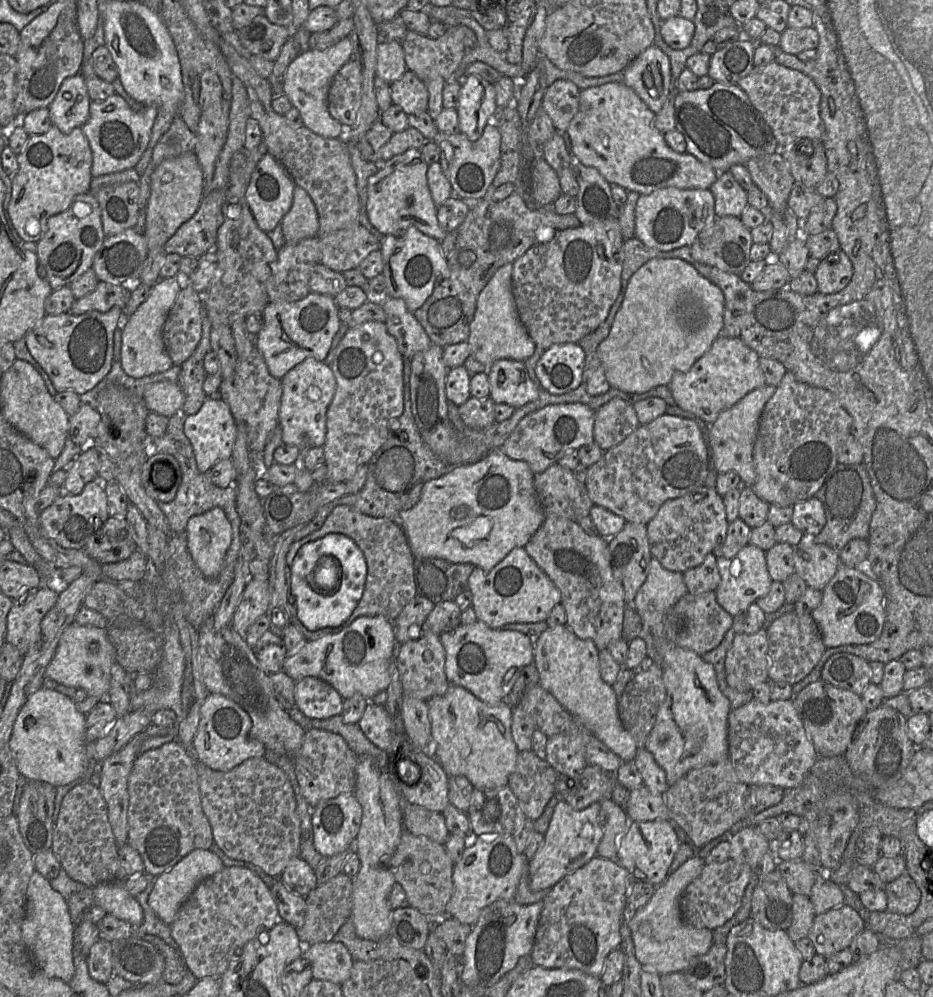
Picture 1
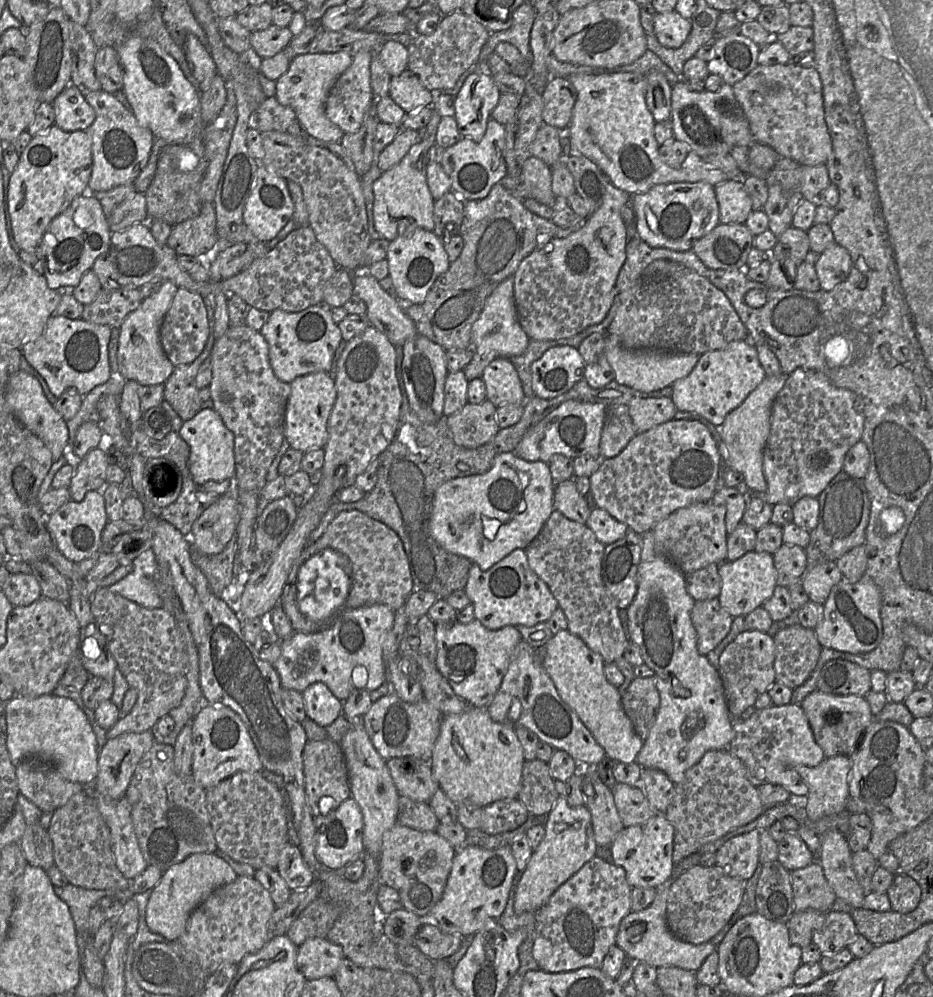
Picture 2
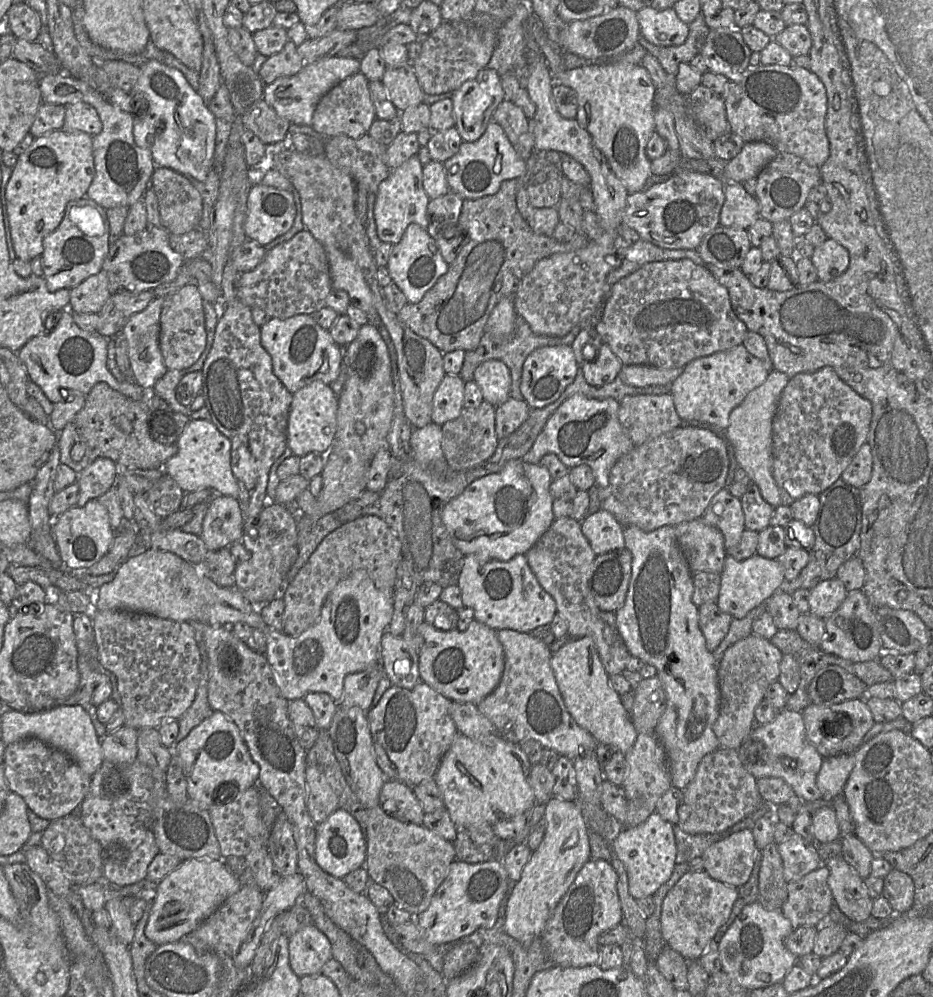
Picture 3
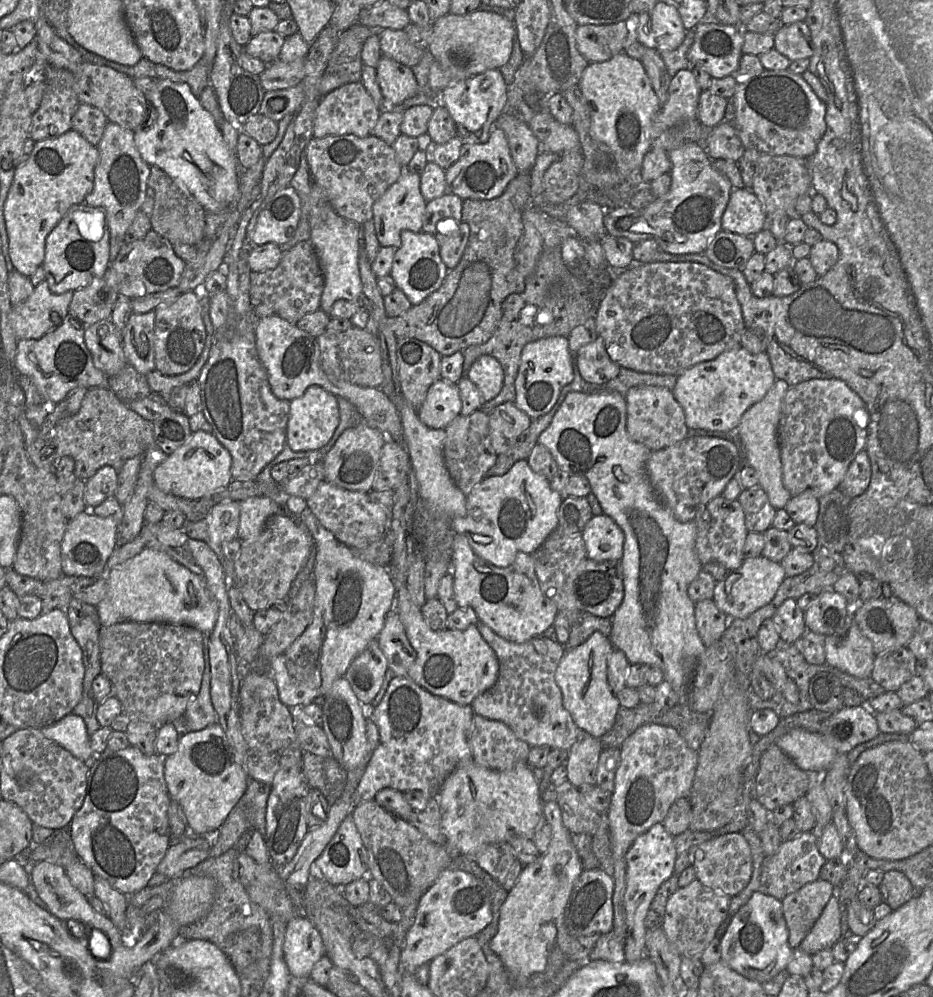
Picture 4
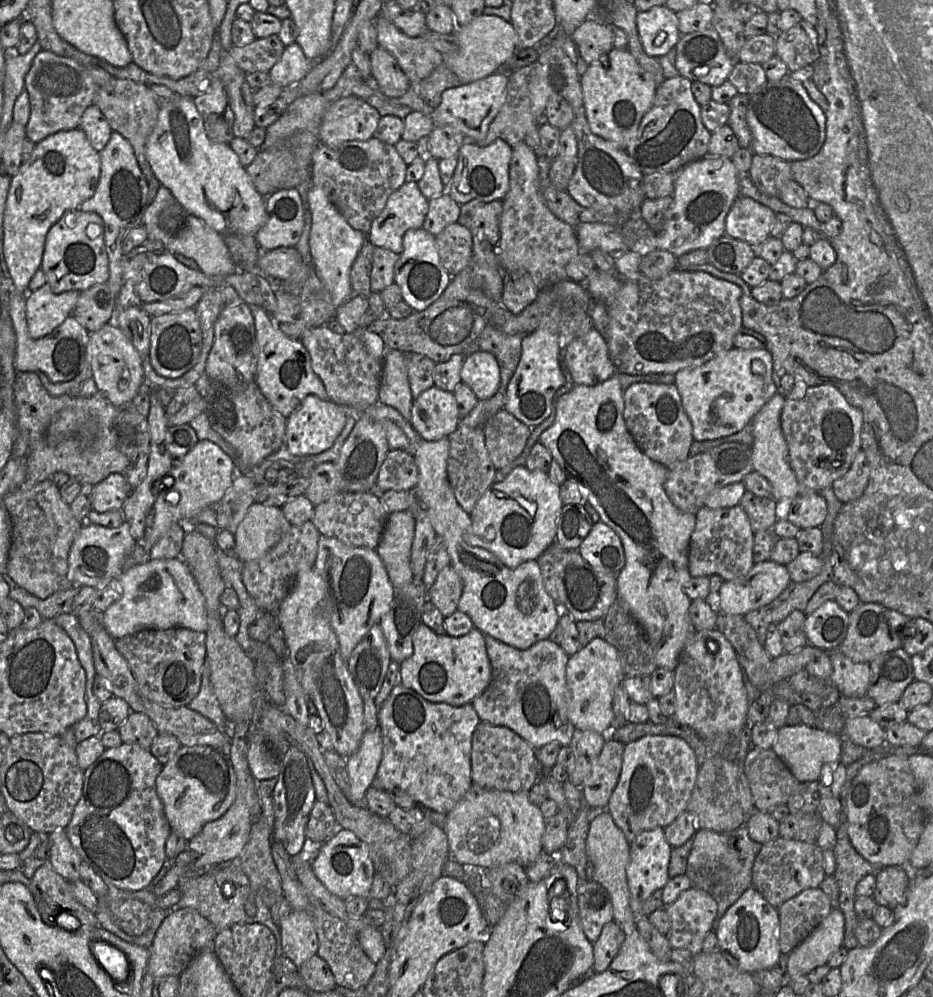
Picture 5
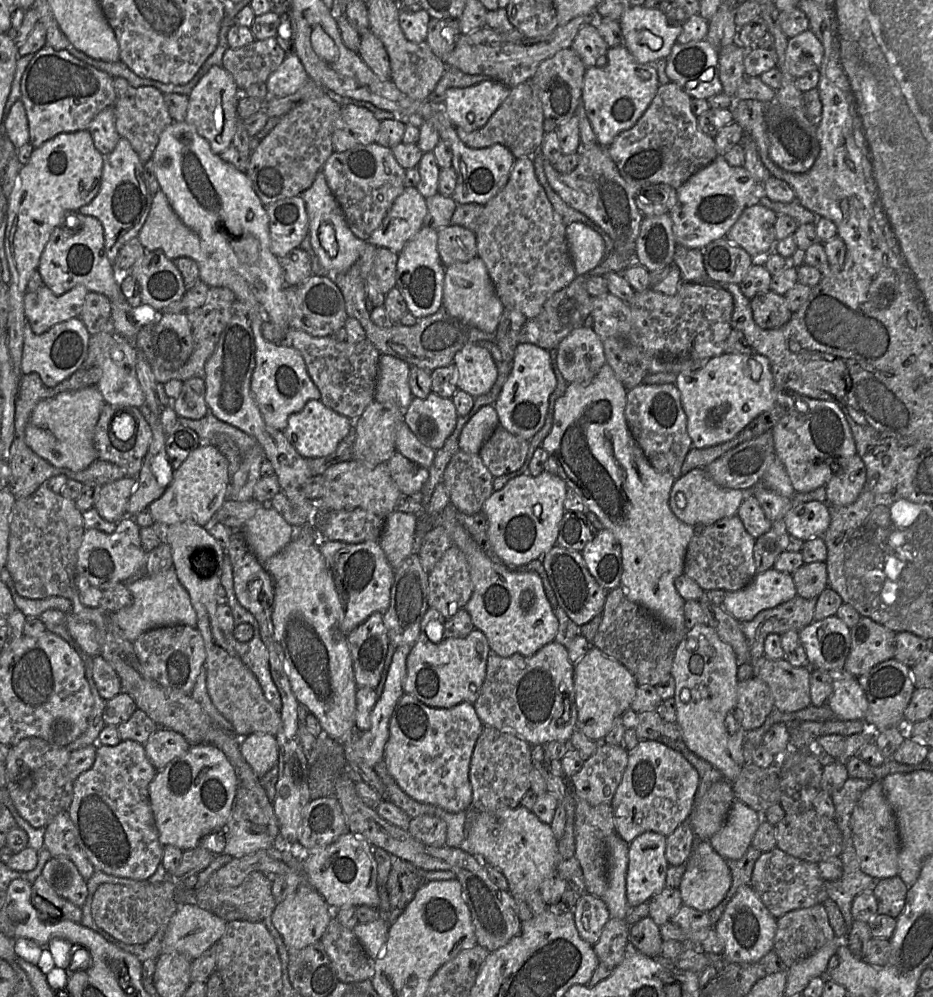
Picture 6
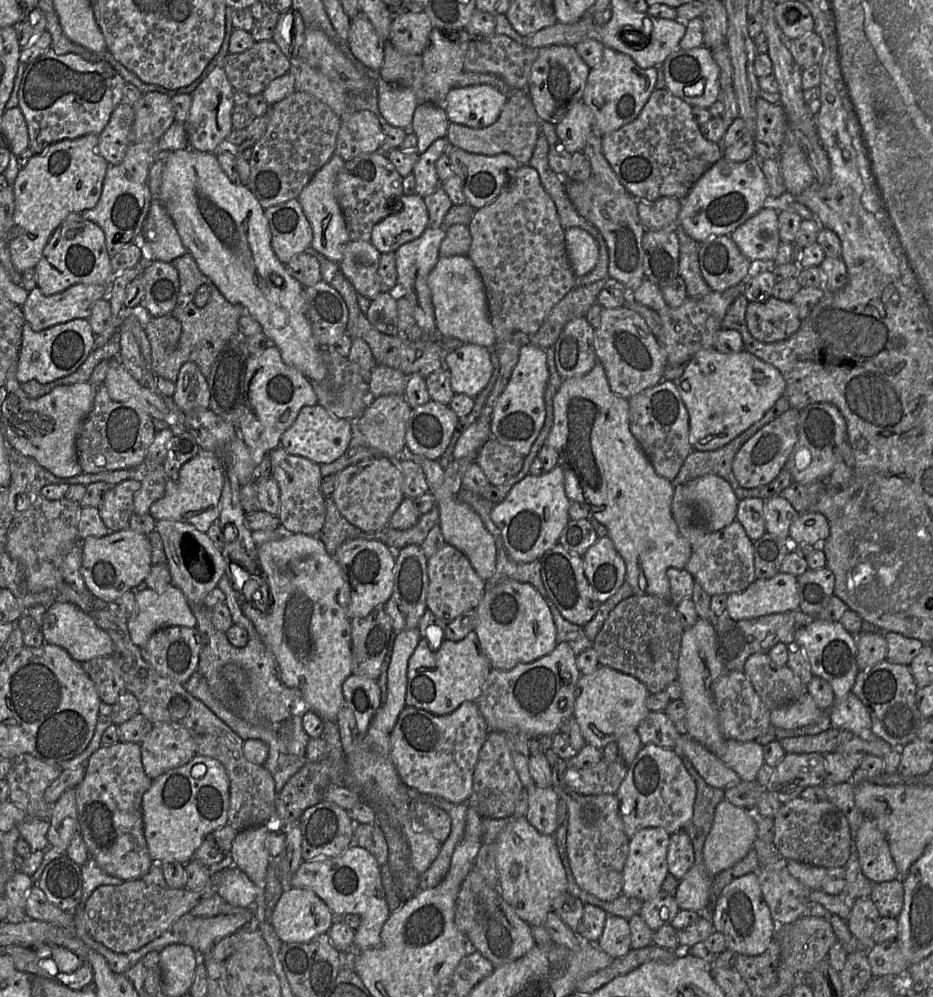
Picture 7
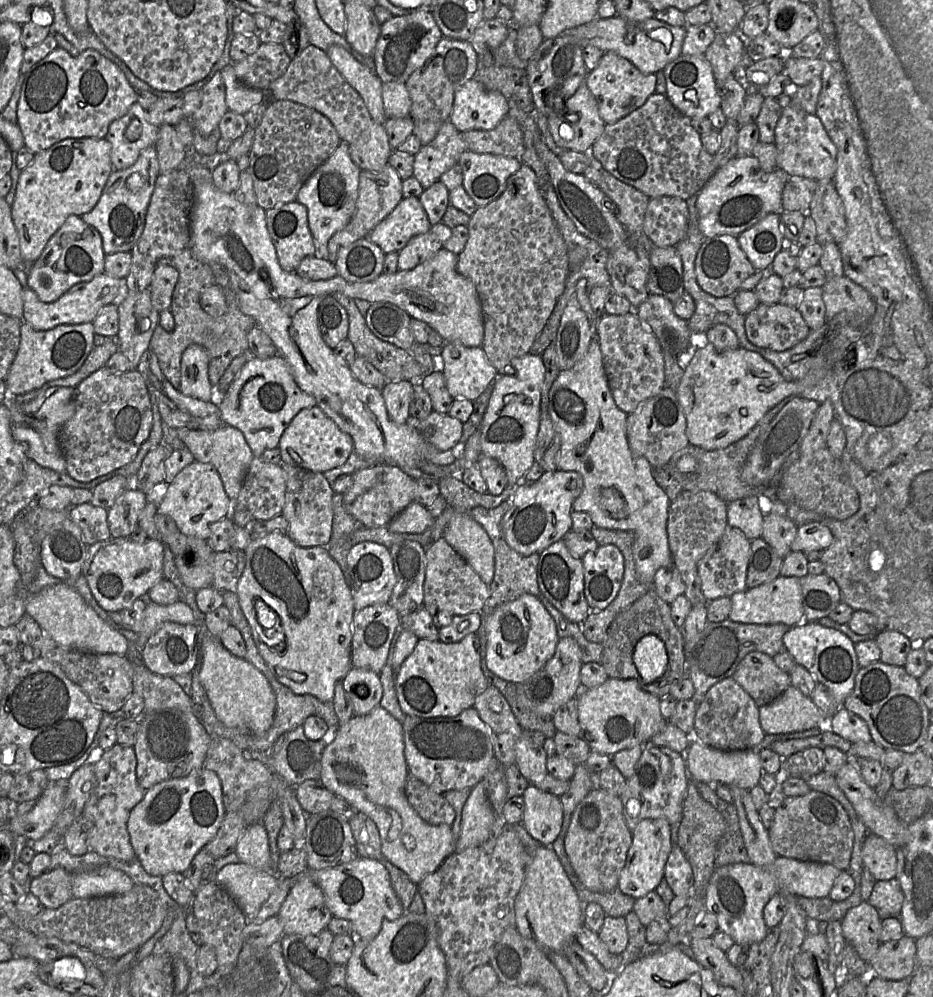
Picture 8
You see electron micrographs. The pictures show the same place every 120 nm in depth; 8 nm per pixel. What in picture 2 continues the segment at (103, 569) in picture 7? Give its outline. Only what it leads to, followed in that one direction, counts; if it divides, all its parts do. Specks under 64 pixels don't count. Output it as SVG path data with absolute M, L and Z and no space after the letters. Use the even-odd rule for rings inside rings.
M91 490L87 492L82 501L76 502L70 499L48 516L47 529L55 546L63 556L73 563L79 563L100 553L101 535L107 522L108 517L102 491Z

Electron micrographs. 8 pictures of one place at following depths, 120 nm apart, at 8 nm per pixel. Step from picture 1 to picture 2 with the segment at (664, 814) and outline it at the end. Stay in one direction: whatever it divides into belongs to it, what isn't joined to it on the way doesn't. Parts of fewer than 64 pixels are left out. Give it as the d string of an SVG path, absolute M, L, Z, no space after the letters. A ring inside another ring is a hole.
M617 782L610 790L624 827L645 823L657 814L640 787Z

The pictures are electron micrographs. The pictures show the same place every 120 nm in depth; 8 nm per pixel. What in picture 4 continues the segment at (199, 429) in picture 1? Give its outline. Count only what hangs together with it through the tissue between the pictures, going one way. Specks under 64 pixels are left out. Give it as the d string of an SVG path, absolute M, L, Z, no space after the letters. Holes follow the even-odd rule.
M198 430L172 454L166 456L154 470L154 484L164 493L188 500L198 500L223 488L233 480L230 452L212 433ZM254 496L240 501L240 520L237 539L255 541L264 529L267 519L281 511L281 506L266 496Z

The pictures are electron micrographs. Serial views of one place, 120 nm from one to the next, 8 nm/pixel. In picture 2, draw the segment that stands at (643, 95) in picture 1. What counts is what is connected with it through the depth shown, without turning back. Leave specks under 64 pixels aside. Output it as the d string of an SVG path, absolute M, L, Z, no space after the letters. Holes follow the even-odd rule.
M650 71L646 75L647 91L646 104L656 123L671 118L671 90L672 86L666 77L657 71Z

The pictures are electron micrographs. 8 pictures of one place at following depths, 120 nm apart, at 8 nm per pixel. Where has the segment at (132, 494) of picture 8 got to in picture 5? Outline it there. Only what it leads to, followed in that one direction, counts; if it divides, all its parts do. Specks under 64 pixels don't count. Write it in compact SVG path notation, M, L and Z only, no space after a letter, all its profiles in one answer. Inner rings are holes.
M111 473L107 478L93 486L92 509L98 513L121 510L132 490L121 473Z

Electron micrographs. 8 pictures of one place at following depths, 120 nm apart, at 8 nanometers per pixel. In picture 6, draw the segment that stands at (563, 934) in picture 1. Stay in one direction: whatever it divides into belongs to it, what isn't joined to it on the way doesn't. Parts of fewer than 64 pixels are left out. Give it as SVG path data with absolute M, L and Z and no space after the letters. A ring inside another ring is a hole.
M587 892L580 896L574 909L574 921L584 941L594 945L609 919L607 905L601 898Z

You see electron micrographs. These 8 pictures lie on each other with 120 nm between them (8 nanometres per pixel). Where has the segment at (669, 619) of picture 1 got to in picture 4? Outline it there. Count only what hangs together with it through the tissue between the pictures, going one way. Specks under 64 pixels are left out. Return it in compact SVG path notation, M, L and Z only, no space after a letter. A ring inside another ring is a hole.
M712 599L695 603L696 629L706 647L720 640L729 621L730 618L718 609Z

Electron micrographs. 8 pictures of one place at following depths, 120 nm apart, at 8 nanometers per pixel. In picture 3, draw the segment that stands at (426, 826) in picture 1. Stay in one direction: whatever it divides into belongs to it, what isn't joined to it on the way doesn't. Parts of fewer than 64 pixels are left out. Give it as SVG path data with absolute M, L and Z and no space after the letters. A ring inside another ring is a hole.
M387 780L381 788L379 806L404 823L422 825L425 812L412 789L398 780Z

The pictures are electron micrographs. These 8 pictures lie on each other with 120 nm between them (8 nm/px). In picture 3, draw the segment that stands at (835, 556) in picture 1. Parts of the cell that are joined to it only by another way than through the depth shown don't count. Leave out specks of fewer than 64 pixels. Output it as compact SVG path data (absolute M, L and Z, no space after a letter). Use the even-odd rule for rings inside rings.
M837 577L819 583L810 590L809 613L825 620L839 608L847 593Z

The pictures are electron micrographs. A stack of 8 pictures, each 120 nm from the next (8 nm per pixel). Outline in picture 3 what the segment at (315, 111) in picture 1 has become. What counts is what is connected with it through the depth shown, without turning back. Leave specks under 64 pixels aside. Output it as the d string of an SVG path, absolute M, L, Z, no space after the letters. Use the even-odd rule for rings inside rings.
M338 55L322 58L307 65L293 76L280 77L265 85L263 99L281 117L289 122L311 126L316 106L320 99L347 77L360 72L360 59Z

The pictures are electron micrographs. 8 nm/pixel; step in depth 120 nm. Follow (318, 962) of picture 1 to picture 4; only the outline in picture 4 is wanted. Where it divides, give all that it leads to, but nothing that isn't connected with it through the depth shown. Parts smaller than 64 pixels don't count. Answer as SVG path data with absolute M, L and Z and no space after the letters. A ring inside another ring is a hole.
M304 915L287 922L283 954L291 976L296 978L309 978L313 966L325 955L320 932Z

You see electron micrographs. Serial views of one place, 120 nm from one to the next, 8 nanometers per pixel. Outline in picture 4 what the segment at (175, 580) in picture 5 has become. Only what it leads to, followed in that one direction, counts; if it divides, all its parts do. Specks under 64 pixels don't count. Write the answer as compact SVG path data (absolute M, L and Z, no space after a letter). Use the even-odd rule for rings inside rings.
M145 547L138 555L136 555L132 559L126 561L121 565L114 567L111 570L106 571L105 579L107 580L108 583L107 594L105 598L96 606L101 626L111 626L117 623L122 623L127 621L133 621L138 623L157 622L157 623L167 623L167 624L175 624L175 625L188 625L196 628L202 633L209 632L209 636L211 635L218 616L217 602L215 601L211 593L208 591L205 582L200 576L191 572L189 569L187 569L183 565L173 560L168 554Z

